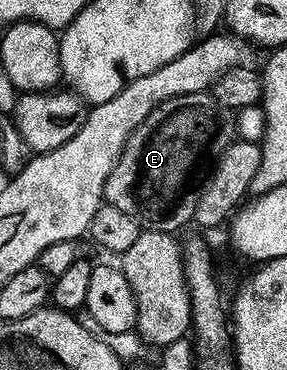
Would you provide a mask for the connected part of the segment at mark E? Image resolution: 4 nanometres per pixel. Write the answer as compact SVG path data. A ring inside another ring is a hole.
M209 92L168 99L132 131L106 180L105 204L120 207L120 211L132 215L139 223L177 234L178 229L194 220L198 177L205 178L218 156L235 140L235 114L220 107Z

